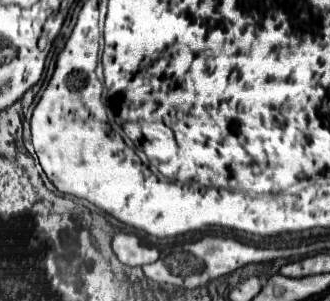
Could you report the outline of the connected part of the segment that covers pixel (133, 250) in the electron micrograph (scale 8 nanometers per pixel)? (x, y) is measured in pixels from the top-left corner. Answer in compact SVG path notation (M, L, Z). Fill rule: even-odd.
M119 232L113 238L113 252L125 266L145 266L159 258L159 250L155 246L145 244L135 234Z

